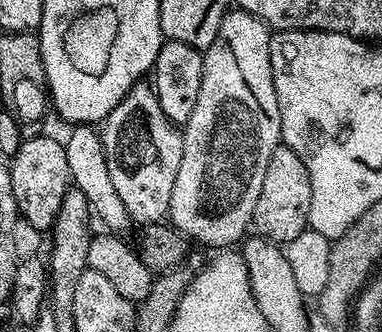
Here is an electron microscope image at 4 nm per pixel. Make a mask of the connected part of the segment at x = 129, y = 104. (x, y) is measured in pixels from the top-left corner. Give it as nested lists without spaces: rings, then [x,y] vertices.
[[[140,81],[133,90],[109,112],[100,126],[103,155],[107,159],[107,172],[111,174],[111,183],[119,199],[123,199],[123,207],[127,207],[130,222],[138,226],[156,225],[164,222],[169,215],[171,203],[171,187],[175,187],[175,175],[179,175],[179,163],[183,159],[182,130],[163,113],[159,99],[152,84]]]

